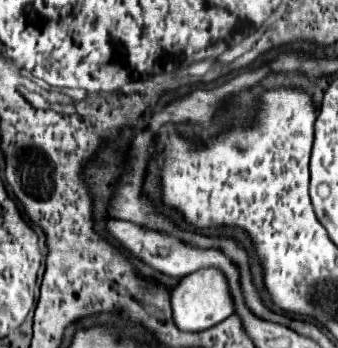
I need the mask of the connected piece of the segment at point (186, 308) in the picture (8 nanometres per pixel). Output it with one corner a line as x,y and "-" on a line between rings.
206,268
200,272
194,272
178,282
178,286
172,288
170,292
170,304
172,304
172,318
174,324
182,332
202,332
206,328
212,328
232,316
232,298
228,294
228,284
222,276
220,270
216,268

